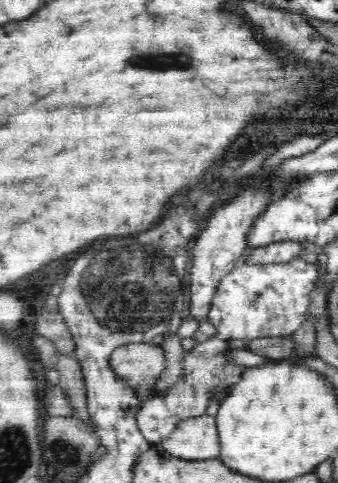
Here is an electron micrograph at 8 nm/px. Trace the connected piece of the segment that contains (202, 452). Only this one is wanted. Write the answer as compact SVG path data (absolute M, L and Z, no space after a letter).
M203 415L182 421L161 444L170 455L187 461L208 461L219 454L214 416Z

